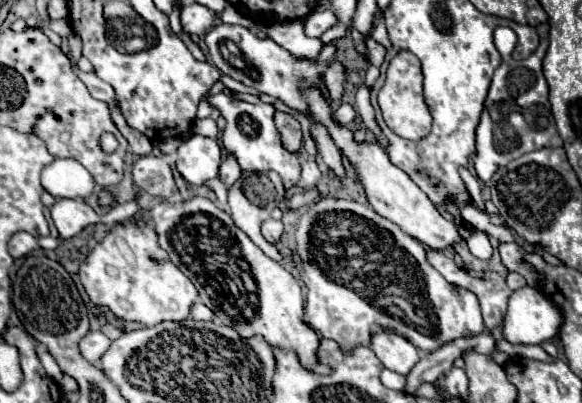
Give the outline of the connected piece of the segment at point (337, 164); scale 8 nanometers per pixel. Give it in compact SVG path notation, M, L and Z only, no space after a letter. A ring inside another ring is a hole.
M311 123L311 135L317 143L317 149L319 149L325 165L343 181L345 179L345 167L343 167L343 161L341 161L341 151L333 145L329 133L325 133L325 129L321 129L321 125Z

